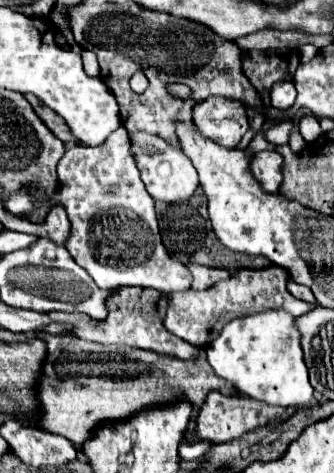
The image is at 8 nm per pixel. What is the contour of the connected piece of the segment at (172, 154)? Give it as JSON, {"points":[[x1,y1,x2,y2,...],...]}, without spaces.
{"points":[[144,130,128,132,128,138,130,138,130,152,140,170,140,178,142,178,148,194,154,200,182,202,194,194,194,190,198,188,198,176,196,176,192,162,184,156,184,152,180,148,174,148,160,136,144,132]]}

